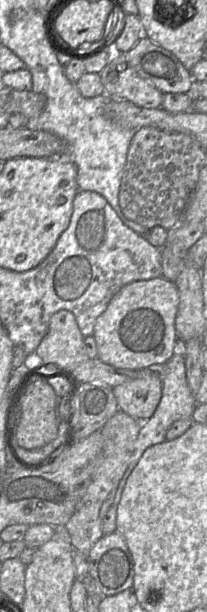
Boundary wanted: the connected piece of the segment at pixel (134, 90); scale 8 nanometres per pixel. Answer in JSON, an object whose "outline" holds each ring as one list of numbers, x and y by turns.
{"outline":[[126,53,113,57,99,74,109,96,126,98,142,108,161,108,164,93,138,75]]}

